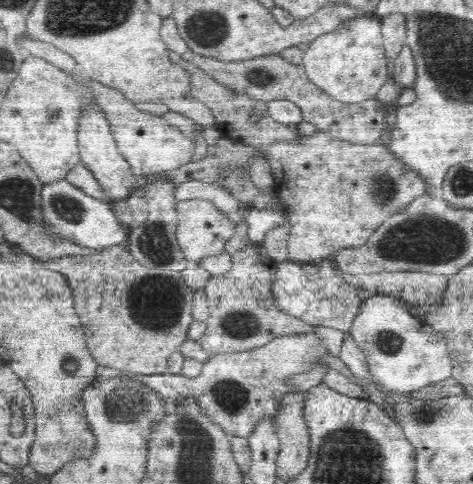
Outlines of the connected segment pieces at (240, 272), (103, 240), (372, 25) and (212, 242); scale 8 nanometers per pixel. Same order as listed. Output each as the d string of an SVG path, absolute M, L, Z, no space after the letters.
M248 241L240 251L231 255L231 268L222 276L211 276L205 284L210 316L202 338L198 342L202 350L210 354L242 352L268 344L274 338L290 334L310 334L315 326L308 324L276 307L272 297L275 263L262 251L259 243Z
M65 178L43 185L41 198L42 211L44 211L42 216L44 217L45 230L49 236L55 234L65 240L71 240L74 245L98 250L128 241L130 229L118 222L110 202L96 200L86 195L86 192L82 192Z
M377 16L352 18L342 30L332 30L317 36L303 51L303 68L308 79L331 98L355 104L376 99L386 84L389 59L383 47L381 19Z
M192 200L180 201L176 206L178 211L178 226L175 232L177 243L187 260L193 264L198 264L207 256L219 255L224 252L226 242L235 233L236 223L224 215L210 201Z

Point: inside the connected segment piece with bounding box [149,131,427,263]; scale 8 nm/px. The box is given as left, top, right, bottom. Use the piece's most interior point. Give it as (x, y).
(336, 193)

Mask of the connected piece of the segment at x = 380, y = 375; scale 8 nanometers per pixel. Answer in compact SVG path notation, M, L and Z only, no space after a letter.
M386 294L368 296L349 333L366 355L374 384L383 391L411 393L424 386L444 380L452 374L452 359L444 335L426 322L418 322L403 300Z

